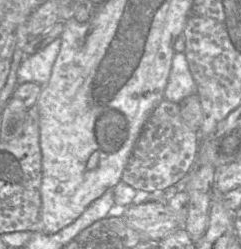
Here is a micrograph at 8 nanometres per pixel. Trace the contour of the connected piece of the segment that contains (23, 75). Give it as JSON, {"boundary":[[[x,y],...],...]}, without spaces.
{"boundary":[[[58,37],[40,52],[24,57],[17,71],[17,84],[33,82],[44,86],[50,79],[60,45],[61,39]]]}

